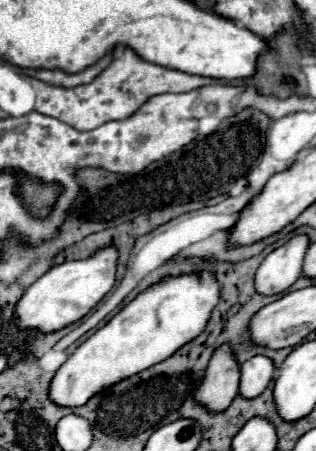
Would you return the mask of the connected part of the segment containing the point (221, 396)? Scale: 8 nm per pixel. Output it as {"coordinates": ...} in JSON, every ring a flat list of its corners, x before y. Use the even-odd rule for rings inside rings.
{"coordinates":[[222,345,210,359,204,381,196,391,196,401,210,413,222,413,238,395,240,365,234,361,228,345]]}

